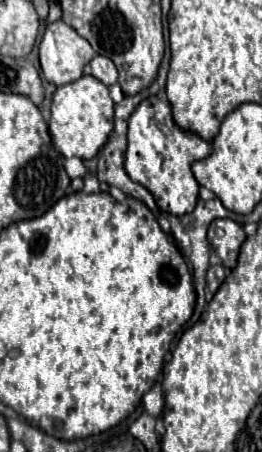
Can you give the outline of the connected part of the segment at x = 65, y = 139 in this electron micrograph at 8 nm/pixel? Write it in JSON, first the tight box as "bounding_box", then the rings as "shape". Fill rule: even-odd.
{"bounding_box":[50,75,114,159],"shape":[[[82,75],[80,79],[66,83],[56,89],[52,97],[52,117],[50,117],[50,135],[54,147],[64,157],[92,159],[98,155],[100,147],[106,143],[110,131],[114,129],[114,101],[108,93],[108,87],[92,75]]]}

